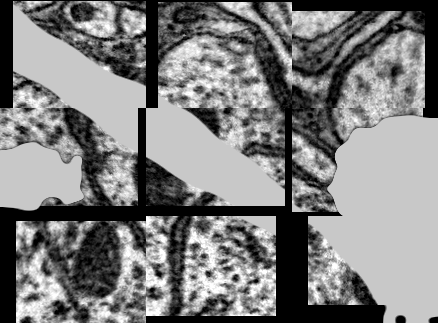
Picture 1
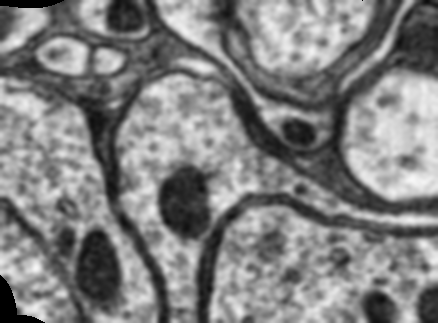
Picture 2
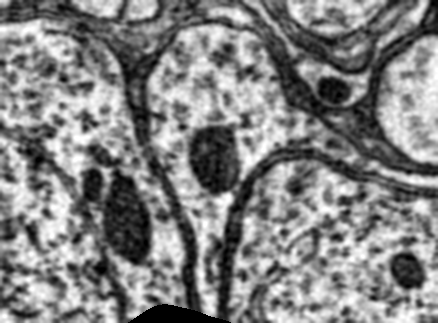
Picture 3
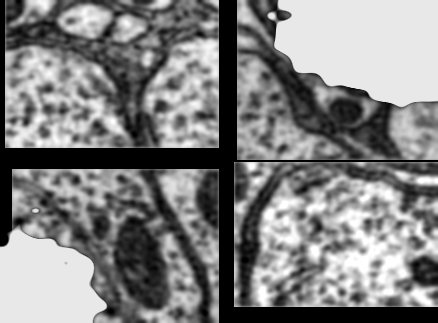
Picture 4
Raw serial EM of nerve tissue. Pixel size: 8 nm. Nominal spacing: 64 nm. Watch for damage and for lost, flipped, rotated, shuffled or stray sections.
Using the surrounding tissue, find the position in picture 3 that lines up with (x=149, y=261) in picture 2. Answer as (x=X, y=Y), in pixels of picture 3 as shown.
(x=176, y=208)

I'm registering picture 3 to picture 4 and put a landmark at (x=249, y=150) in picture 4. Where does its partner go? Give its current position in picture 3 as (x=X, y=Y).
(x=238, y=126)

